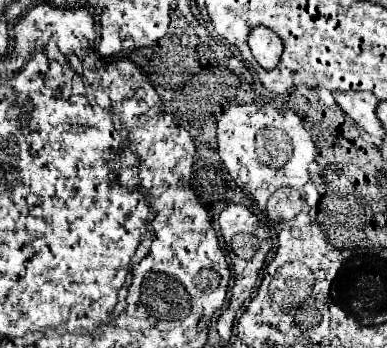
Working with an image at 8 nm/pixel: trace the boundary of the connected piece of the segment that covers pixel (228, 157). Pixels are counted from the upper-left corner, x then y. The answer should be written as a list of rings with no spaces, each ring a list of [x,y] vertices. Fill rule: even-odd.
[[[270,105],[230,107],[218,121],[218,153],[236,185],[256,201],[272,227],[278,227],[278,217],[284,211],[316,207],[316,203],[308,203],[306,191],[300,191],[310,183],[308,167],[316,159],[316,147],[296,111],[274,109]],[[268,155],[276,155],[276,159],[268,159]]]

